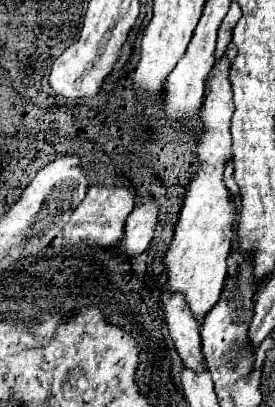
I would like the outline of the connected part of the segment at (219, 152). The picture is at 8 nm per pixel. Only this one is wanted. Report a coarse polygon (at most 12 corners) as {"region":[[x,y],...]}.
{"region":[[215,61],[199,115],[199,169],[163,259],[199,321],[219,301],[237,215],[231,61]]}

